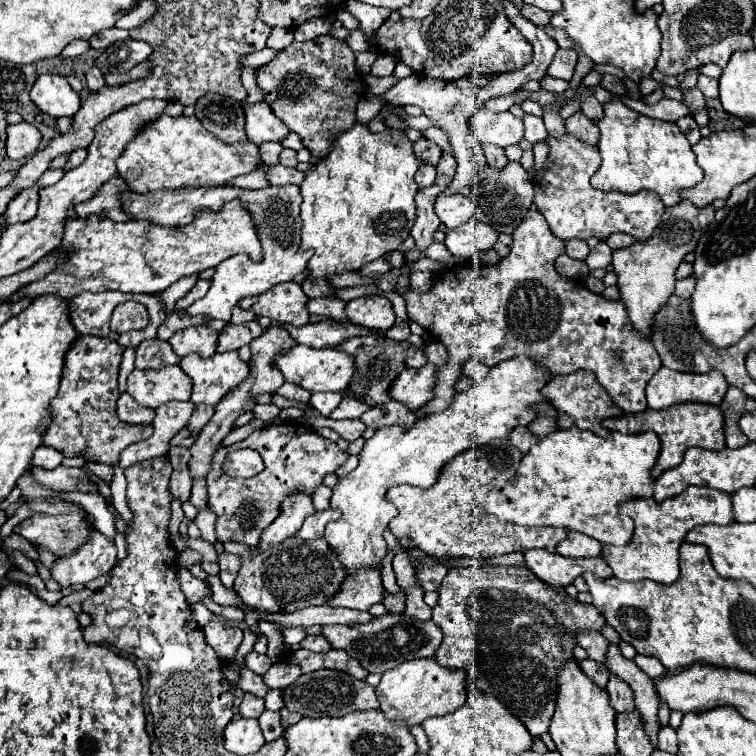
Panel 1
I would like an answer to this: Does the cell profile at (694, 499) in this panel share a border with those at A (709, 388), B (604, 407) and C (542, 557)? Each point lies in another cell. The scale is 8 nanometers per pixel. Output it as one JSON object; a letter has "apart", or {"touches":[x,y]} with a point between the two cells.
{"A":"apart","B":"apart","C":{"touches":[607,565]}}

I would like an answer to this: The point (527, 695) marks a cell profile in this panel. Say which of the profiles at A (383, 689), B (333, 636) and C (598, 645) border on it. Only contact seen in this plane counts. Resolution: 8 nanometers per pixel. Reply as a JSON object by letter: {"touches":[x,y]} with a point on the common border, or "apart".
{"A":{"touches":[452,668]},"B":{"touches":[442,635]},"C":{"touches":[585,632]}}

